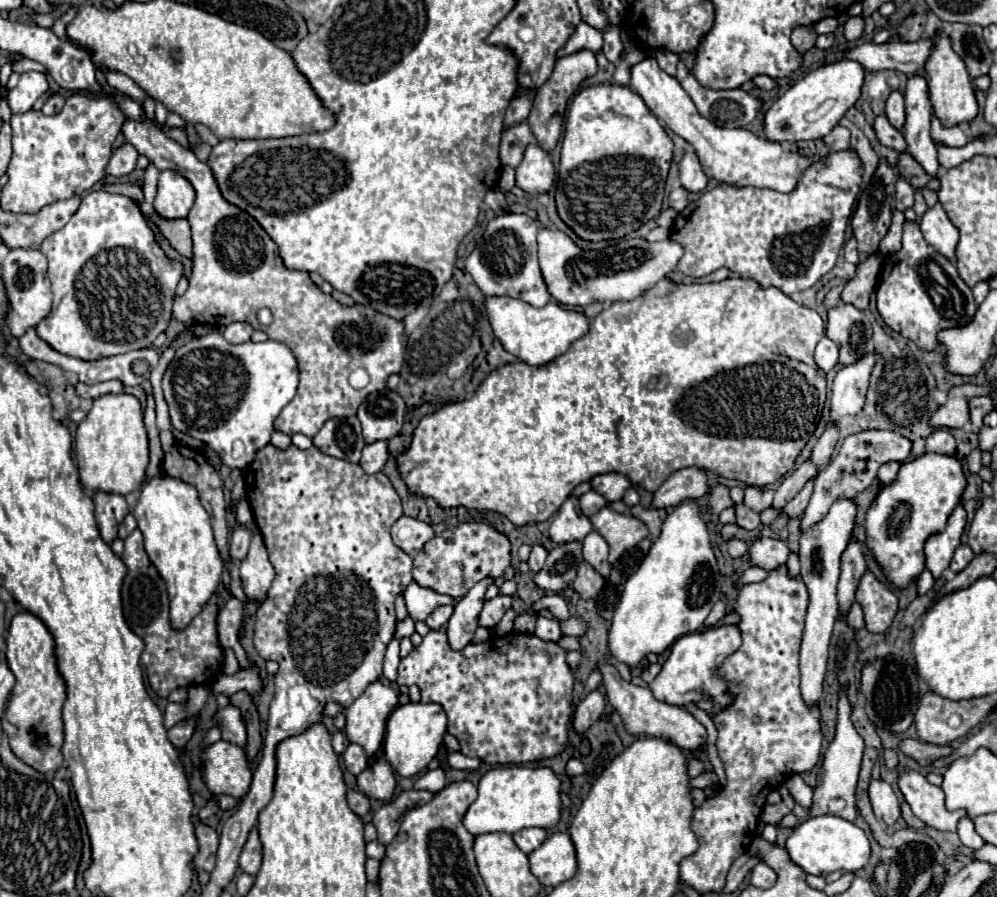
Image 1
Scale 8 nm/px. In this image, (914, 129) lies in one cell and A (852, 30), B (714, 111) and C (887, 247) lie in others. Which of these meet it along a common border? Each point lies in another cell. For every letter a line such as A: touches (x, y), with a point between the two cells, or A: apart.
A: apart
B: apart
C: apart

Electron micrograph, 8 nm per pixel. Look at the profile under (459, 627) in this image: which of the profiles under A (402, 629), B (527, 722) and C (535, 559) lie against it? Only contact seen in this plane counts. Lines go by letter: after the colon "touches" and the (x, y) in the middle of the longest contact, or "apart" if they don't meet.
A: apart
B: touches (451, 647)
C: apart

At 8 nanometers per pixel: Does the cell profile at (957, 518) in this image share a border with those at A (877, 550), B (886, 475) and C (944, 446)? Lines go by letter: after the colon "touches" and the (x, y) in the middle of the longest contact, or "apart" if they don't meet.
A: touches (937, 533)
B: apart
C: apart

